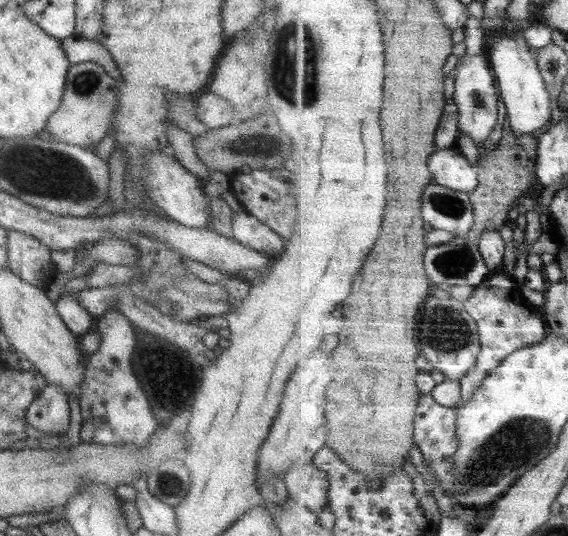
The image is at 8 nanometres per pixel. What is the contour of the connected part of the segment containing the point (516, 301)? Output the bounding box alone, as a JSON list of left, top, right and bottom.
[461,269,549,402]

